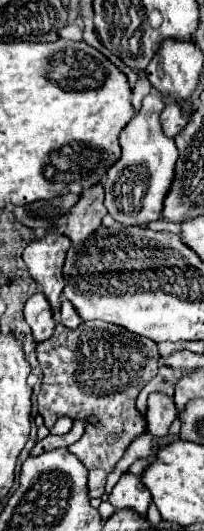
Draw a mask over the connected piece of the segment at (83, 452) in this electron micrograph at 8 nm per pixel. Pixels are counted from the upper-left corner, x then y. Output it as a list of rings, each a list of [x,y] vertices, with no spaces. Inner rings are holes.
[[[92,321],[92,323],[82,323],[76,331],[70,331],[64,325],[56,325],[54,335],[36,345],[36,355],[38,355],[40,367],[44,371],[42,393],[38,393],[38,411],[44,417],[44,425],[54,427],[56,419],[60,419],[64,415],[68,415],[72,419],[82,419],[82,421],[88,419],[90,415],[94,415],[100,421],[98,427],[88,425],[84,435],[80,437],[80,441],[72,443],[68,447],[68,451],[74,453],[84,463],[84,467],[90,471],[88,473],[88,495],[102,497],[108,473],[112,473],[112,469],[122,459],[128,445],[138,435],[148,431],[146,417],[136,409],[136,397],[138,397],[140,389],[158,371],[158,359],[160,359],[158,347],[154,341],[140,337],[136,333],[130,333],[118,325],[106,325],[100,321],[98,323]]]

